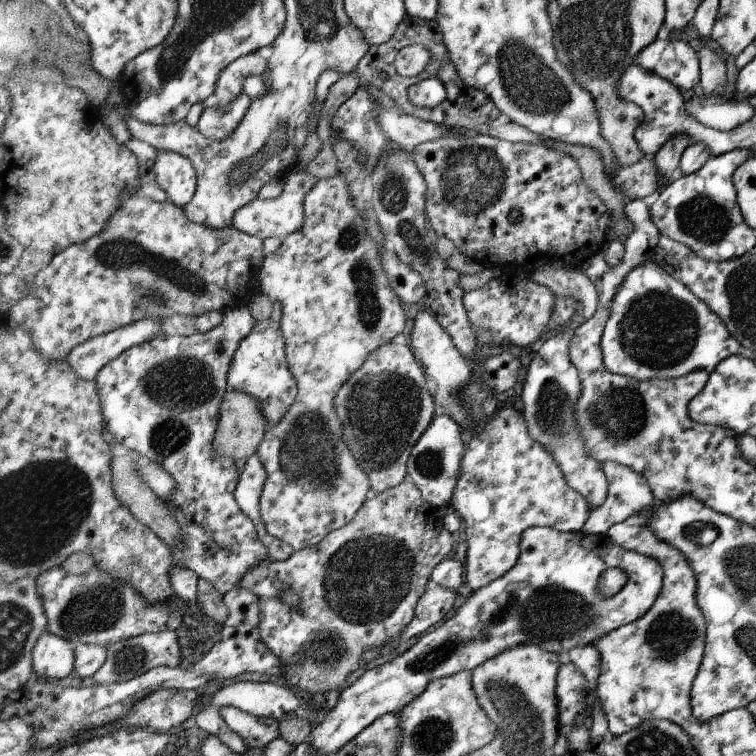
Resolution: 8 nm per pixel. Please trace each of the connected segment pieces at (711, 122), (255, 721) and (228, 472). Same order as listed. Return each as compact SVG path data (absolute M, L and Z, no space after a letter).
M686 100L686 110L688 114L708 128L719 131L731 131L744 122L748 122L754 116L755 110L746 105L740 106L710 106L700 105L699 102L690 102Z
M223 707L222 716L230 725L230 730L250 748L265 747L271 740L280 737L279 724L271 718L258 718L236 707Z
M241 306L233 308L226 314L224 322L222 322L220 326L216 326L216 328L210 332L199 331L190 336L179 334L167 336L166 334L160 334L154 338L154 340L150 340L150 342L130 348L130 350L124 352L122 356L110 362L106 368L103 368L96 380L101 392L101 401L105 421L107 422L107 430L112 441L120 442L120 444L130 449L131 452L136 452L147 461L152 460L158 462L158 464L162 464L162 466L176 478L176 482L178 482L178 488L176 488L174 496L170 498L169 506L170 510L174 512L174 516L177 516L178 522L182 524L182 536L184 536L184 540L182 540L182 544L178 544L176 548L173 548L174 564L195 570L202 579L213 582L218 587L218 590L221 590L225 595L231 590L238 589L240 580L244 578L246 572L250 572L252 566L258 567L258 564L260 564L262 560L269 558L266 546L258 540L258 531L256 526L254 526L254 522L250 520L249 516L246 516L246 513L242 512L240 505L237 503L236 488L237 484L240 482L241 475L238 474L236 461L232 460L232 458L226 458L226 456L222 456L222 454L218 454L218 450L214 448L214 440L216 440L218 428L221 424L223 404L225 403L226 395L230 389L229 374L233 364L233 357L236 355L237 348L240 344L252 333L254 324L256 324L256 321L249 307Z

